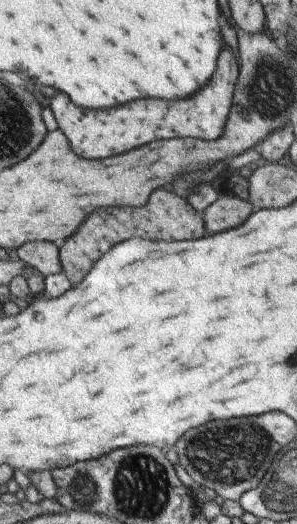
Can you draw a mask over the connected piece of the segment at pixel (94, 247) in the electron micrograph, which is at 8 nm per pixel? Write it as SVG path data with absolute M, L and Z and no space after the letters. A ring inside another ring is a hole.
M160 190L144 208L102 208L72 236L72 240L66 240L60 247L60 256L63 263L63 272L68 274L72 282L82 282L96 260L101 260L116 244L121 244L132 238L144 238L151 240L186 240L186 238L202 238L206 236L204 215L184 198Z

